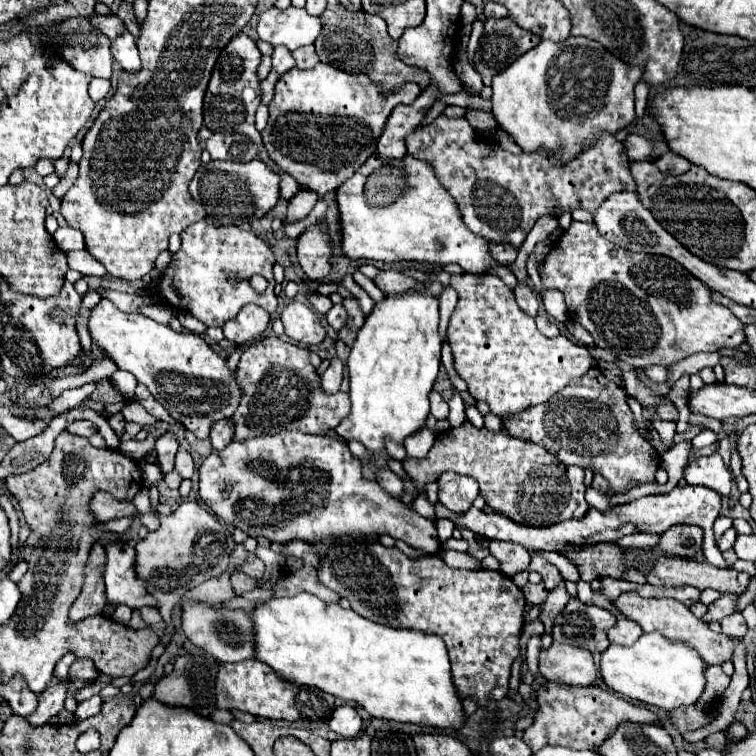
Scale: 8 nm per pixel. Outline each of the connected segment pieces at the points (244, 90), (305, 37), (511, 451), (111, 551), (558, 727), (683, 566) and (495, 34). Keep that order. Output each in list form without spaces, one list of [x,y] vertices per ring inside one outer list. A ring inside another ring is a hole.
[[[245,33],[237,35],[225,51],[221,51],[221,57],[217,59],[217,65],[213,69],[207,93],[205,93],[205,127],[213,133],[243,133],[247,135],[255,145],[259,145],[260,159],[281,177],[280,198],[289,200],[301,190],[301,186],[288,173],[278,167],[263,149],[261,135],[255,129],[255,109],[261,103],[261,87],[259,87],[259,77],[257,77],[257,67],[261,63],[261,51],[257,49],[255,41],[247,37]]]
[[[275,7],[259,15],[257,35],[261,41],[271,43],[273,47],[283,45],[289,51],[295,51],[305,45],[313,45],[321,33],[321,19],[309,17],[303,9],[289,7],[277,11]]]
[[[469,421],[437,433],[435,445],[427,457],[407,457],[403,469],[419,485],[437,481],[445,471],[469,475],[481,485],[481,497],[493,511],[525,525],[545,527],[567,519],[581,519],[589,509],[583,485],[585,471],[581,467],[563,465],[555,455],[535,443],[515,439],[505,431],[489,431],[487,427],[477,429]]]
[[[125,541],[107,543],[105,585],[107,603],[129,605],[131,609],[141,609],[143,605],[157,607],[157,601],[149,597],[145,581],[135,573],[135,549]]]
[[[543,683],[537,691],[539,709],[535,713],[533,725],[523,731],[523,741],[531,747],[531,751],[539,751],[545,745],[563,745],[573,749],[599,749],[607,737],[621,721],[633,723],[657,723],[657,715],[649,709],[635,705],[611,691],[599,689],[595,685],[589,687],[573,687],[563,683]]]
[[[661,557],[657,565],[647,575],[647,583],[651,585],[669,585],[669,587],[679,587],[679,585],[691,585],[697,587],[699,591],[705,589],[715,589],[719,593],[739,593],[743,595],[749,587],[751,575],[739,573],[735,569],[719,569],[711,563],[697,563],[697,561],[677,561]]]
[[[487,19],[479,49],[475,53],[475,65],[483,79],[483,85],[491,85],[491,79],[497,71],[505,69],[517,57],[533,49],[541,39],[521,29],[509,19]]]

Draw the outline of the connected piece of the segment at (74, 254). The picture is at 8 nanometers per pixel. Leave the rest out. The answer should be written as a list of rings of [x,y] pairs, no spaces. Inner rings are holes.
[[[69,251],[65,255],[67,255],[69,267],[83,275],[97,275],[97,277],[107,275],[107,269],[89,251]]]

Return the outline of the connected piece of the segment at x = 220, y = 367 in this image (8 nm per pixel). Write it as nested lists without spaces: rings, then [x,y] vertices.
[[[101,299],[91,311],[89,331],[101,351],[109,355],[119,369],[133,373],[139,383],[147,385],[171,417],[195,433],[195,437],[207,439],[213,423],[229,419],[237,411],[243,395],[237,377],[227,367],[227,359],[217,355],[199,335],[177,333],[169,325],[157,323],[141,313],[119,311],[109,299]]]

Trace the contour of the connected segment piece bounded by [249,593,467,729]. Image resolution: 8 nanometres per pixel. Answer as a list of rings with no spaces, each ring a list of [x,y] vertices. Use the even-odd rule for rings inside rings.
[[[309,593],[269,599],[265,603],[259,603],[257,609],[249,615],[253,617],[257,629],[255,659],[267,663],[287,681],[317,687],[343,701],[353,701],[361,705],[371,717],[379,719],[437,729],[461,729],[467,721],[463,705],[459,701],[461,697],[457,695],[453,685],[449,655],[439,635],[379,625],[357,615],[353,609],[343,609],[339,603],[325,603]]]

